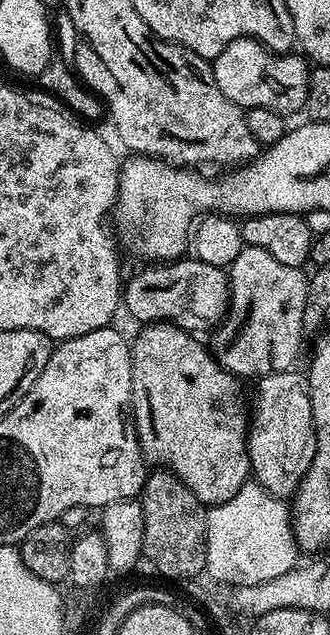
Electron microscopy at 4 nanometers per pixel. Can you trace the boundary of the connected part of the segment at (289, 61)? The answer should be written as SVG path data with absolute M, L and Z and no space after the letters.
M242 36L229 42L229 46L217 54L211 69L221 94L245 110L265 106L265 110L280 112L287 118L290 112L298 108L300 111L306 105L307 83L311 74L308 61L302 55L270 52L261 42Z

